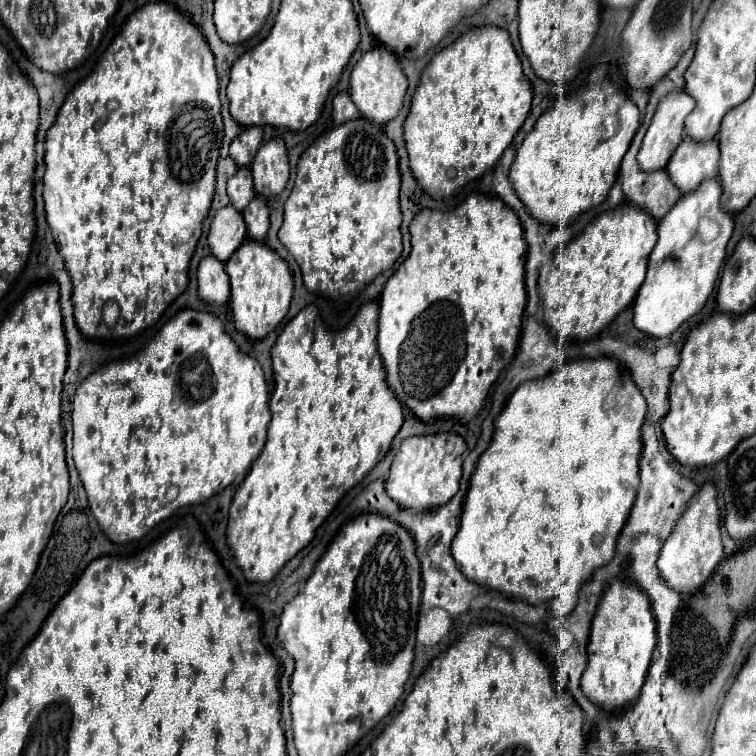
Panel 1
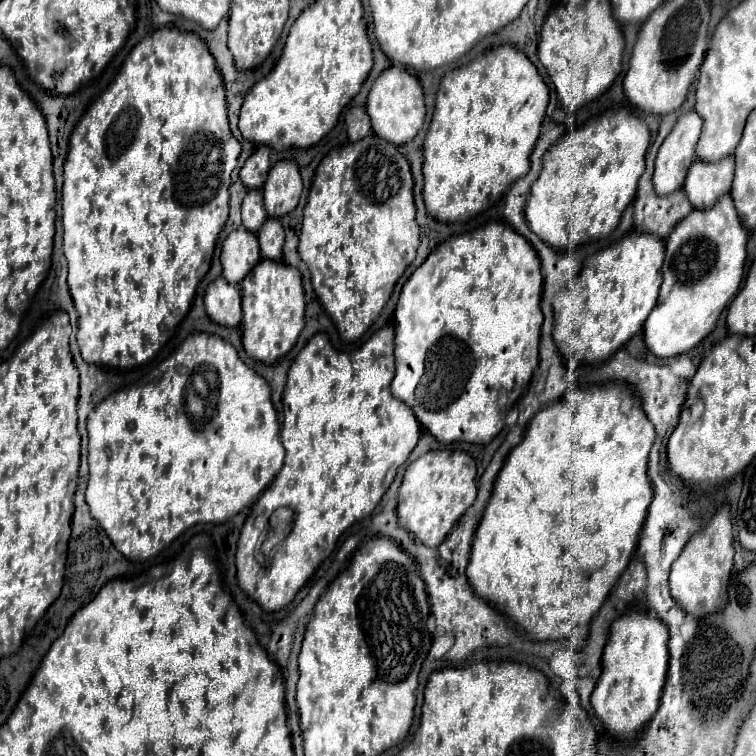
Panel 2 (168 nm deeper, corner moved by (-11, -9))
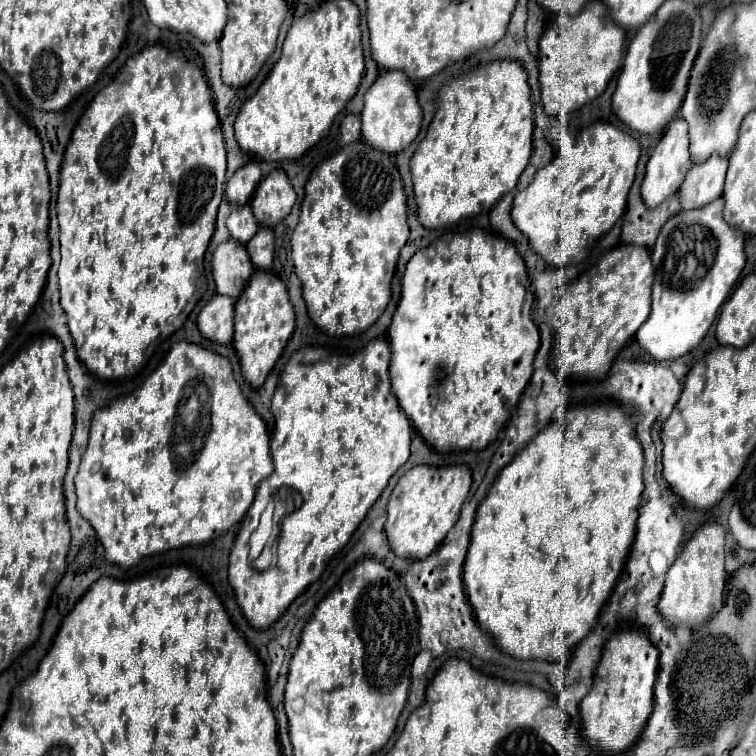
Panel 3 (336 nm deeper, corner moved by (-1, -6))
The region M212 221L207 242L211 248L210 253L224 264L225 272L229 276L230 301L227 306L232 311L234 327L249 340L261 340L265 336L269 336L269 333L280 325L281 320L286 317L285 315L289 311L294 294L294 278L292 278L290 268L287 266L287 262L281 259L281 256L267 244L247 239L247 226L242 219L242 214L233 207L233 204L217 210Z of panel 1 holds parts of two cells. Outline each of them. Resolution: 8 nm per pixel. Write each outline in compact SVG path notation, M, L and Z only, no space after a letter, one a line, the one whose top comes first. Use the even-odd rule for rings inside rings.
M233 204L217 210L212 221L207 239L211 248L210 253L221 263L228 263L229 258L247 240L247 226L242 214L233 207Z
M248 239L229 258L228 263L224 263L225 272L230 280L230 301L227 306L232 311L234 327L249 340L261 340L269 336L269 333L276 329L281 320L286 317L294 294L294 278L287 265L287 262L264 242L254 242Z

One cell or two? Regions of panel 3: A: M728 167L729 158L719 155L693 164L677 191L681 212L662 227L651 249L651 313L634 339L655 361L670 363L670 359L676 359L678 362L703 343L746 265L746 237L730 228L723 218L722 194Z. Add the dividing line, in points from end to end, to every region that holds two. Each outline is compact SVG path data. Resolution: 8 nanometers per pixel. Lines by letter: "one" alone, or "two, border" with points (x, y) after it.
A: two, border (721, 196), (714, 198), (704, 206), (681, 211)

